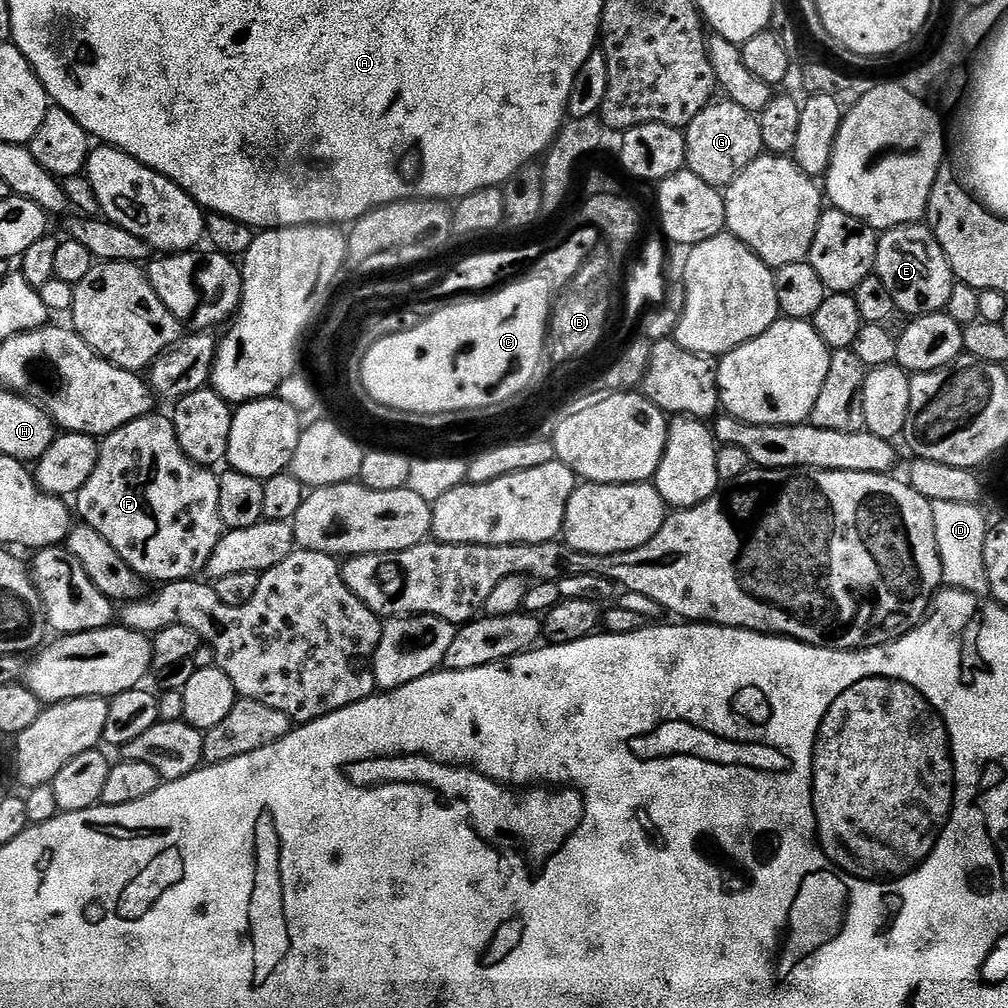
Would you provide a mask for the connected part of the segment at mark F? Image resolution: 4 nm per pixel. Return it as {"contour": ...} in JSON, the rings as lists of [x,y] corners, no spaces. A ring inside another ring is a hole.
{"contour":[[[149,414],[103,437],[98,466],[74,497],[79,519],[90,525],[145,582],[191,580],[203,573],[214,546],[226,529],[218,514],[219,475],[196,464],[178,446],[174,426],[167,415]]]}

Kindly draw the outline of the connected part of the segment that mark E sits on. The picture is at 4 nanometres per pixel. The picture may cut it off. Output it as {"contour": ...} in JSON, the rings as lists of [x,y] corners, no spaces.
{"contour":[[[927,223],[903,224],[887,229],[876,241],[876,267],[874,275],[882,278],[886,290],[896,303],[897,313],[915,318],[943,312],[950,302],[950,290],[954,283],[952,267]]]}

